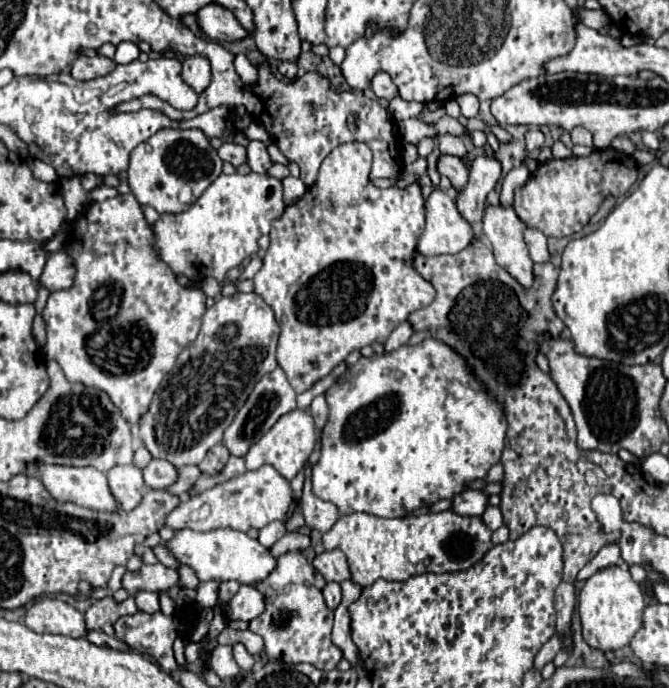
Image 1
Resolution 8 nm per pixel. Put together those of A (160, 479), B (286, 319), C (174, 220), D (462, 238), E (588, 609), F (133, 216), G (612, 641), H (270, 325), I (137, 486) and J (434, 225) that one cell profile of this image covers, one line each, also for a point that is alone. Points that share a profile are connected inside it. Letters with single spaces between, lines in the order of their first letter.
A
B
C
D J
E G
F
H
I

